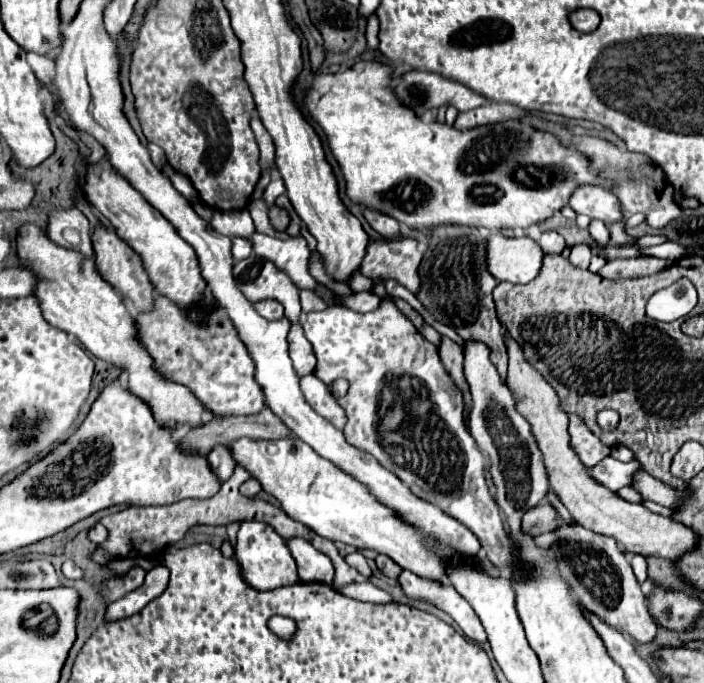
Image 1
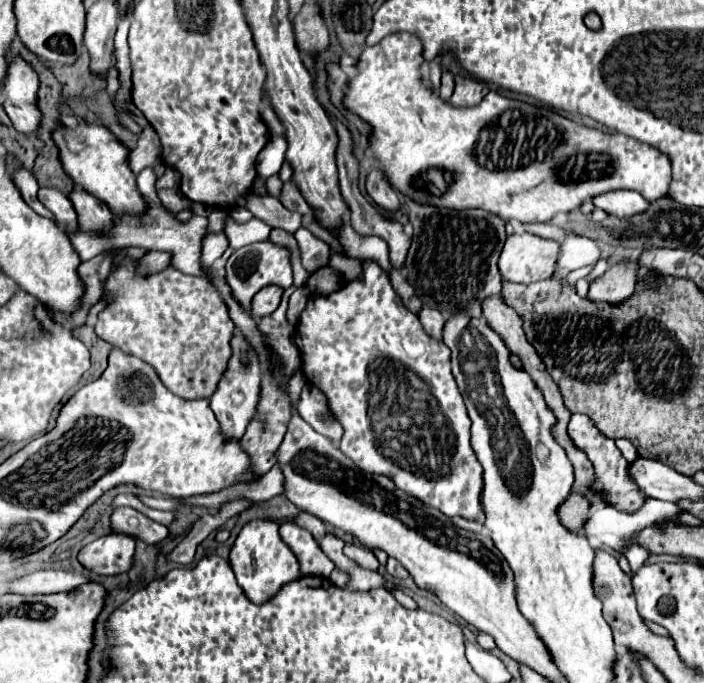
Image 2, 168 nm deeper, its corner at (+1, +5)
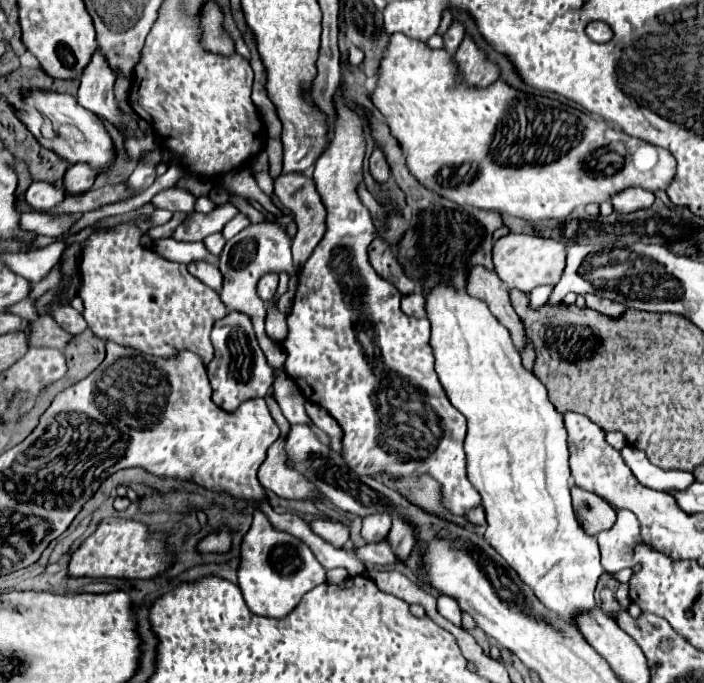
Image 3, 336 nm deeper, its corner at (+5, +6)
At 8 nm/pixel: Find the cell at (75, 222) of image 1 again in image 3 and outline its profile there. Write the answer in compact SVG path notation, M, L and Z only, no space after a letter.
M32 182L24 194L26 202L38 210L50 210L64 200L64 190L48 182Z

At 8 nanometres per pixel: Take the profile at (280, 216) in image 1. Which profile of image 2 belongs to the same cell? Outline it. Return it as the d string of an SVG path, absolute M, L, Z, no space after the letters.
M286 183L286 185L284 185L282 195L280 195L280 203L282 203L286 209L290 209L290 211L310 213L308 203L304 201L304 197L300 195L300 191L296 191L296 185L292 185L292 183Z

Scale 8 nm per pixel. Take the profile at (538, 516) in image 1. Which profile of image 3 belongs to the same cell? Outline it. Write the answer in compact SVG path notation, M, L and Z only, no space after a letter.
M572 488L572 506L580 526L590 536L610 530L616 522L616 510L588 490Z

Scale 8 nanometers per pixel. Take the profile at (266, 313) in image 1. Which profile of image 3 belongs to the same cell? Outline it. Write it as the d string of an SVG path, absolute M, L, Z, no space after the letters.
M264 274L258 282L258 294L264 302L268 302L274 292L276 292L276 286L278 286L278 274Z

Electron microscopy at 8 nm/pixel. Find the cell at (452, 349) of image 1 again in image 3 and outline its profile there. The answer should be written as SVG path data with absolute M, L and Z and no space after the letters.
M416 288L412 294L402 296L402 312L414 318L426 318L426 310L424 310L424 294L420 292L420 288Z

